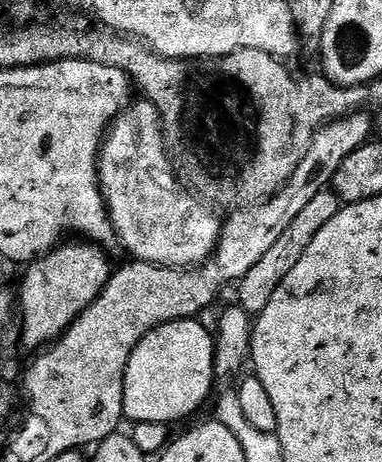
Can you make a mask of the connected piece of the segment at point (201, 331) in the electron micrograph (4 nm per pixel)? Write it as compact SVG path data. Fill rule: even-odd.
M197 319L190 321L170 321L161 327L157 327L153 331L149 331L149 335L145 335L145 339L141 339L141 343L137 343L137 347L133 351L133 355L129 355L129 363L125 367L125 391L123 392L123 415L128 422L134 423L161 423L170 426L171 421L183 421L186 417L191 417L203 404L207 401L207 396L211 393L211 388L217 384L215 375L215 338L212 330L206 329L204 325Z

